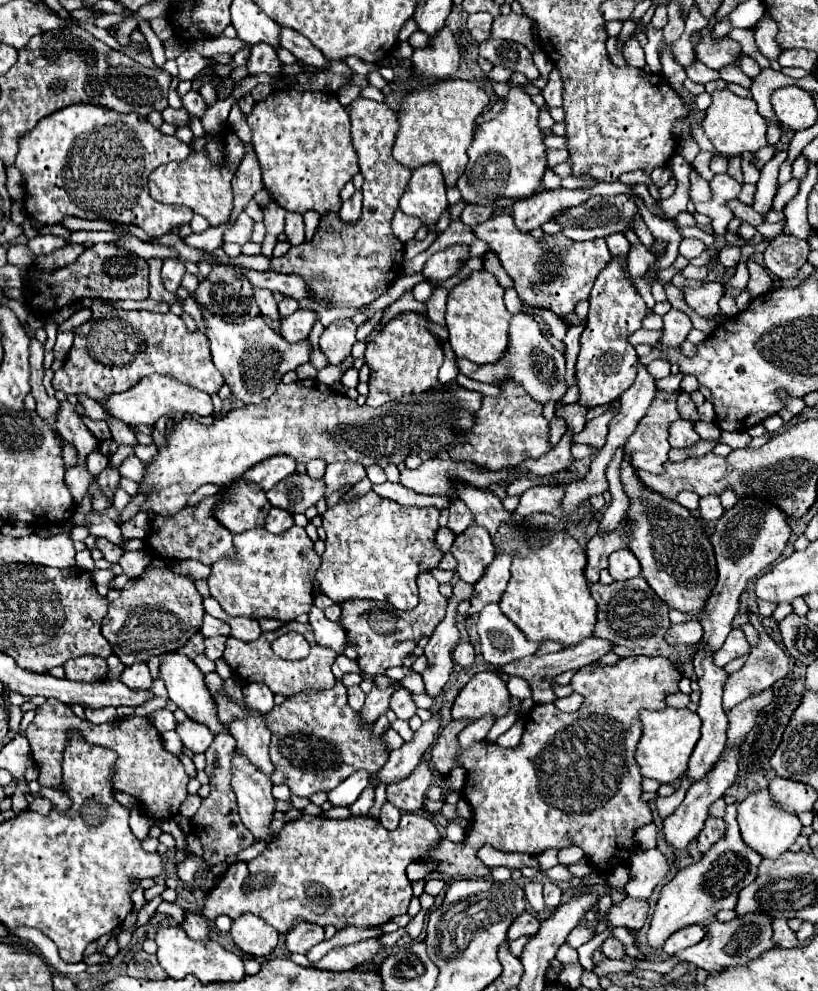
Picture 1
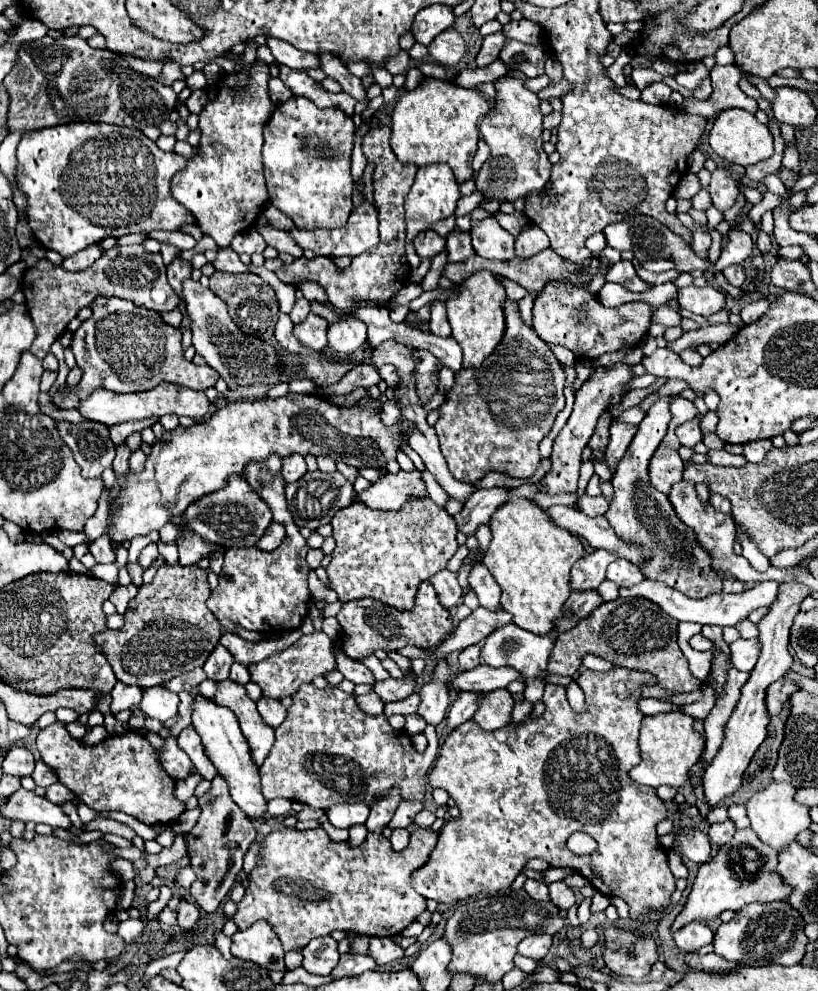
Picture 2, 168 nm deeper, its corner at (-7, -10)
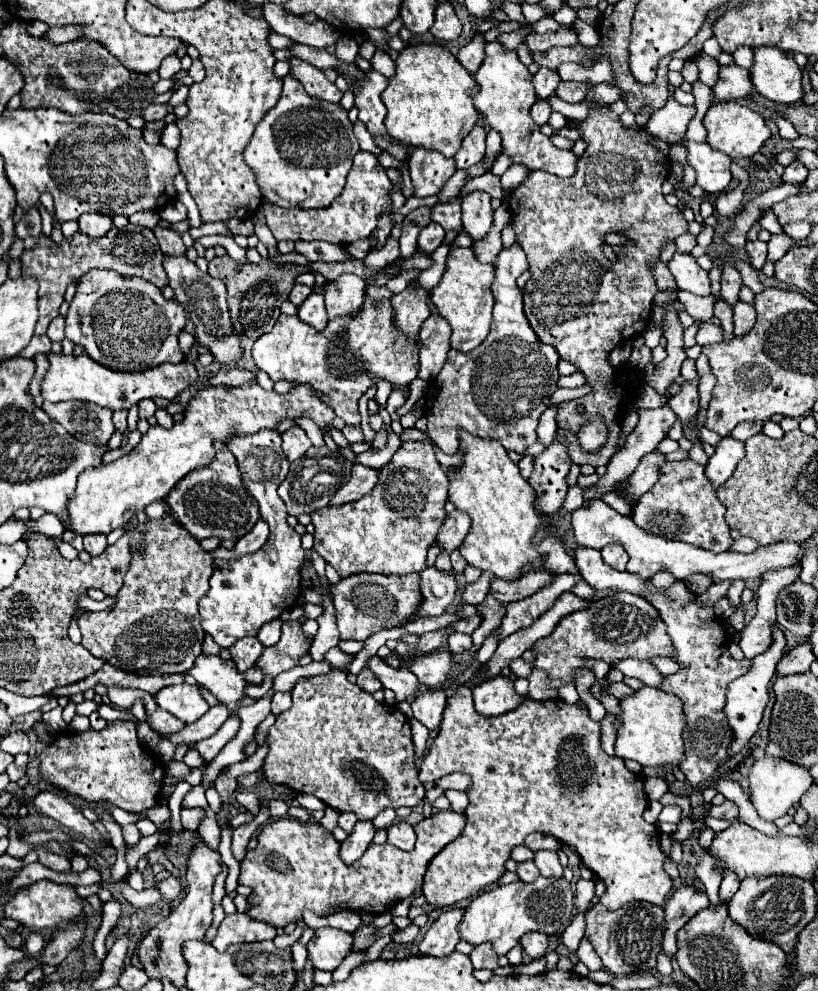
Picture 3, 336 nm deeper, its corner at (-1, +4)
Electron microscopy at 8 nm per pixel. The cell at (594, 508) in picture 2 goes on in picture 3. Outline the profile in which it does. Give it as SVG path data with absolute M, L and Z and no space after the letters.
M579 486L569 488L569 492L567 492L565 500L563 500L563 510L567 510L567 512L577 510L581 506L581 500L583 500L583 490Z

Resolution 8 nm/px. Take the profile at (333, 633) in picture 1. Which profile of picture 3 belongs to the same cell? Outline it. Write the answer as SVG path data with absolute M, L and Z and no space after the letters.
M373 656L367 666L373 668L373 672L377 672L377 678L383 682L385 688L395 692L397 704L413 698L421 688L419 680L413 676L413 672L397 672L395 668L389 668L387 664L383 664L383 660L379 656Z

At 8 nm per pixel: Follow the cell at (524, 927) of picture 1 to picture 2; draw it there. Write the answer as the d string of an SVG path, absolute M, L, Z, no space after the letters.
M533 934L533 936L527 936L523 942L519 942L519 954L529 956L533 960L543 960L549 946L551 946L549 934Z

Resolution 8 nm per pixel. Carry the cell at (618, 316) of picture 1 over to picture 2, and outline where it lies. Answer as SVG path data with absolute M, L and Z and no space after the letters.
M625 362L611 364L609 368L597 368L589 376L589 380L583 382L583 386L575 392L575 404L573 412L555 438L553 452L551 452L551 470L543 480L543 492L559 494L559 492L575 492L577 490L577 478L579 478L579 466L581 466L581 452L591 440L599 416L609 408L609 400L613 396L625 396L629 394L629 382L633 380L633 366Z

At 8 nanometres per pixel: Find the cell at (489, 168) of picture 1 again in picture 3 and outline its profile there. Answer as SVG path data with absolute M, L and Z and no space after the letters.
M493 40L485 44L485 60L475 74L479 90L473 94L473 102L479 108L485 122L503 136L503 152L513 158L515 164L523 164L529 170L545 170L549 174L571 178L577 172L577 156L571 150L561 150L541 134L537 124L533 124L529 110L535 102L535 90L531 82L531 72L517 58L517 52L505 50L501 42Z

